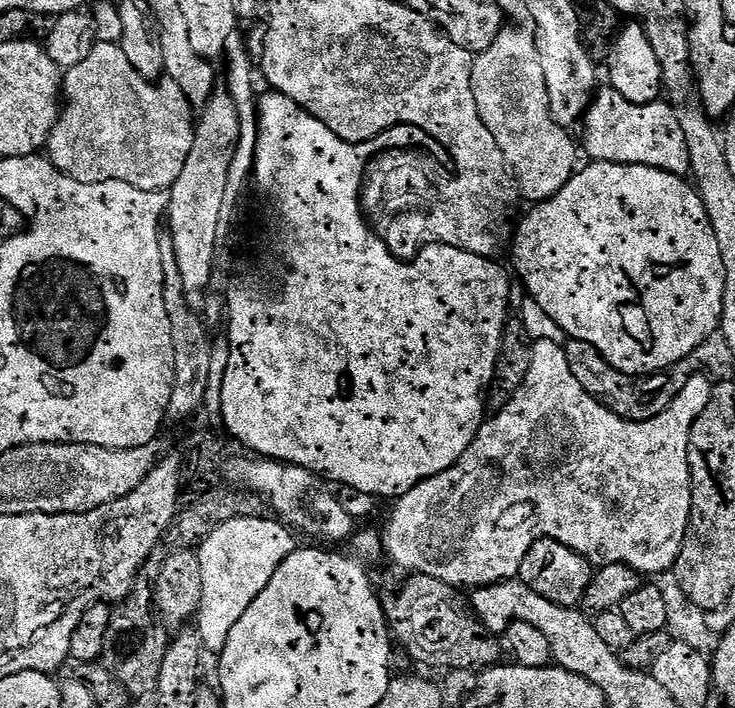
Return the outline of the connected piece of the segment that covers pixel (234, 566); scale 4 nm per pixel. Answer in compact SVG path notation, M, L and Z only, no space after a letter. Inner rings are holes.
M263 515L234 518L230 522L219 524L217 528L213 528L209 536L198 545L202 594L200 608L194 617L194 625L196 624L197 630L200 631L198 640L205 653L208 651L218 654L224 649L226 638L230 634L234 622L238 622L238 618L242 618L242 614L246 614L246 610L250 610L250 602L254 602L254 598L258 598L258 594L262 594L262 590L270 582L270 578L274 578L274 570L278 570L281 562L298 547L298 541L294 538L296 536L280 520L264 519Z

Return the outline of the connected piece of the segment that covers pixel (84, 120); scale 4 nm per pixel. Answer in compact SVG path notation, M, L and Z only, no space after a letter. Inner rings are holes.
M93 43L90 54L86 54L86 58L82 58L82 62L78 62L78 66L69 68L63 73L62 107L60 109L60 116L56 119L56 124L53 125L47 136L46 159L48 159L63 176L69 176L78 182L86 182L87 184L97 184L98 182L126 182L138 190L167 193L172 183L178 178L178 174L182 174L182 166L186 162L190 136L187 131L184 133L184 128L180 125L179 114L168 105L167 98L155 88L156 86L155 83L142 78L138 74L138 70L134 70L134 66L130 66L130 62L126 62L126 54L122 54L119 44Z

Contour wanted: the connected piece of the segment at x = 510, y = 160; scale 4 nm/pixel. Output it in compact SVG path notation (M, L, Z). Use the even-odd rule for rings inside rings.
M511 26L501 28L498 38L488 49L479 53L472 62L472 93L478 114L486 130L490 132L508 167L515 191L525 196L528 202L548 200L562 190L574 171L578 144L572 141L573 133L552 121L548 98L544 94L544 79L540 77L540 63L536 58L536 44L527 31L515 32Z

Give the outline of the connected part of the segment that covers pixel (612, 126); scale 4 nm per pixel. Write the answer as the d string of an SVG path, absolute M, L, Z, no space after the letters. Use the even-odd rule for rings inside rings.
M611 90L597 91L594 96L594 103L585 112L582 121L582 129L584 128L584 144L582 140L582 148L588 151L588 160L592 162L599 162L601 164L637 164L638 166L648 166L650 168L657 168L663 172L672 172L675 176L684 178L689 175L690 169L688 167L688 147L686 146L686 138L682 134L682 126L680 125L680 117L677 109L671 103L665 102L663 99L654 101L652 104L631 104L626 102L626 98L622 98L622 94L613 92Z

